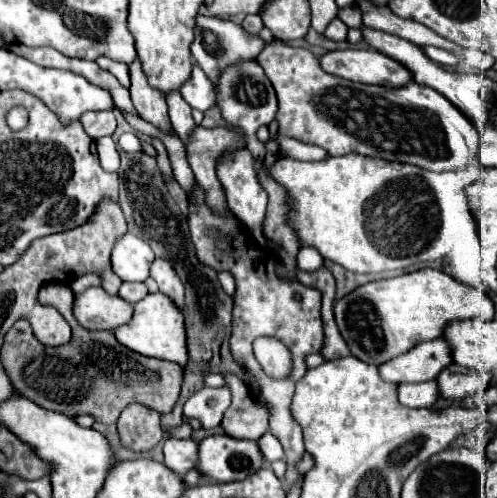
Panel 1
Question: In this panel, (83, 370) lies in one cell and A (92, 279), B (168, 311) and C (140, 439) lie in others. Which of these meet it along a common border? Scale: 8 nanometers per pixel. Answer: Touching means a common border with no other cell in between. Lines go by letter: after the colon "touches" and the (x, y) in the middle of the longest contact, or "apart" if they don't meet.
A: touches (72, 290)
B: touches (143, 354)
C: touches (142, 405)

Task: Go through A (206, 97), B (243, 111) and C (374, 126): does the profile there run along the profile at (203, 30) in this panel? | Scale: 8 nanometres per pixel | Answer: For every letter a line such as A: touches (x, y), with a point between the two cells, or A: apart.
A: touches (204, 72)
B: touches (232, 64)
C: touches (261, 51)

